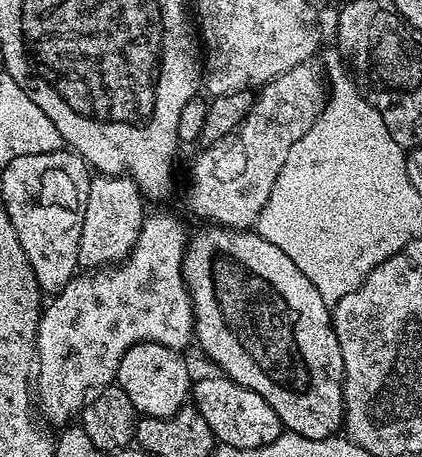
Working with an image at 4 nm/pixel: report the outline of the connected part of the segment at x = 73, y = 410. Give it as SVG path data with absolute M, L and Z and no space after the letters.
M148 213L143 220L143 227L139 230L139 239L135 241L135 246L126 259L114 268L99 268L94 272L79 272L75 277L70 278L63 290L54 295L51 303L46 303L39 320L39 337L37 339L37 369L33 374L33 390L37 395L37 410L40 415L44 414L51 422L63 424L68 421L70 414L78 415L89 401L92 392L98 392L104 386L110 386L116 381L119 373L119 361L121 356L130 346L135 346L139 342L156 342L162 346L168 346L170 350L182 351L183 345L193 338L193 319L191 316L191 298L187 294L187 284L183 281L183 271L181 269L181 246L179 250L179 234L162 218L159 214Z

